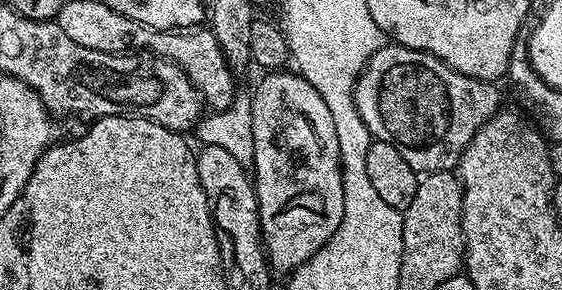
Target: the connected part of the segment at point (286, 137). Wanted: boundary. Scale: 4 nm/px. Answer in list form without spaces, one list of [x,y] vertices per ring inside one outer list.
[[[290,69],[263,74],[258,88],[252,91],[252,128],[255,161],[252,168],[254,192],[258,198],[258,216],[267,260],[275,272],[292,273],[308,261],[340,229],[344,217],[344,185],[342,158],[336,141],[336,125],[332,113],[324,105],[324,97],[316,93],[304,76]]]

